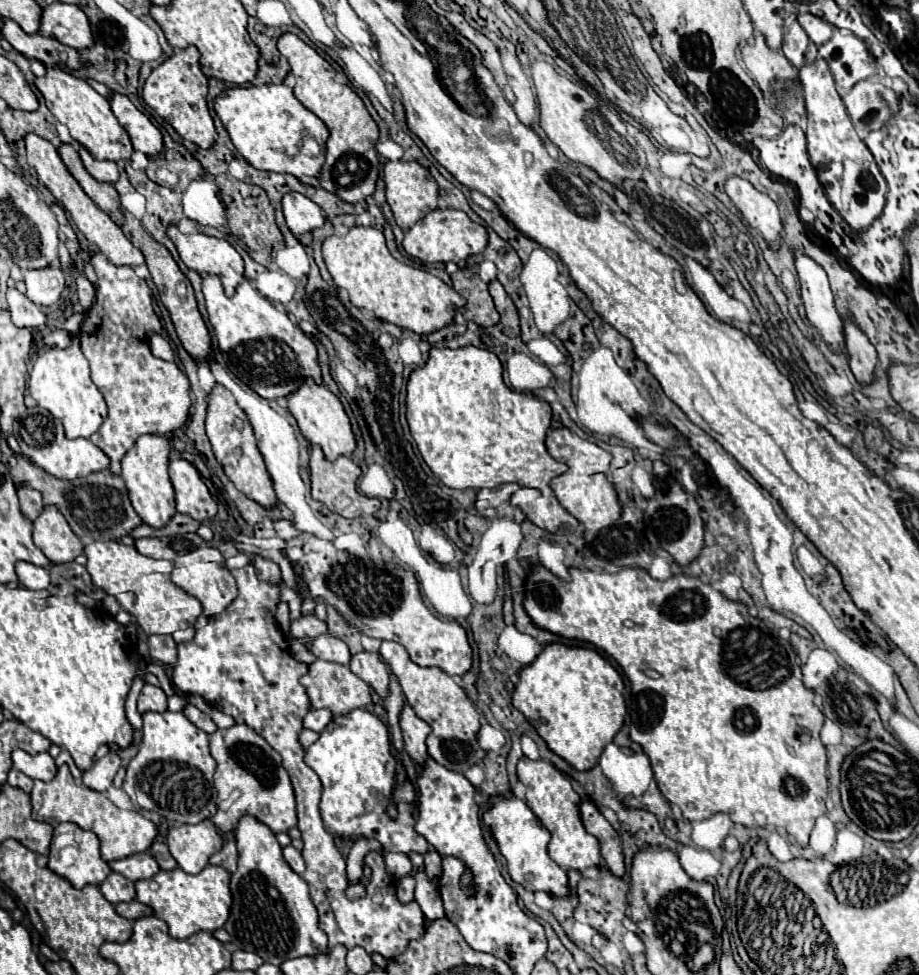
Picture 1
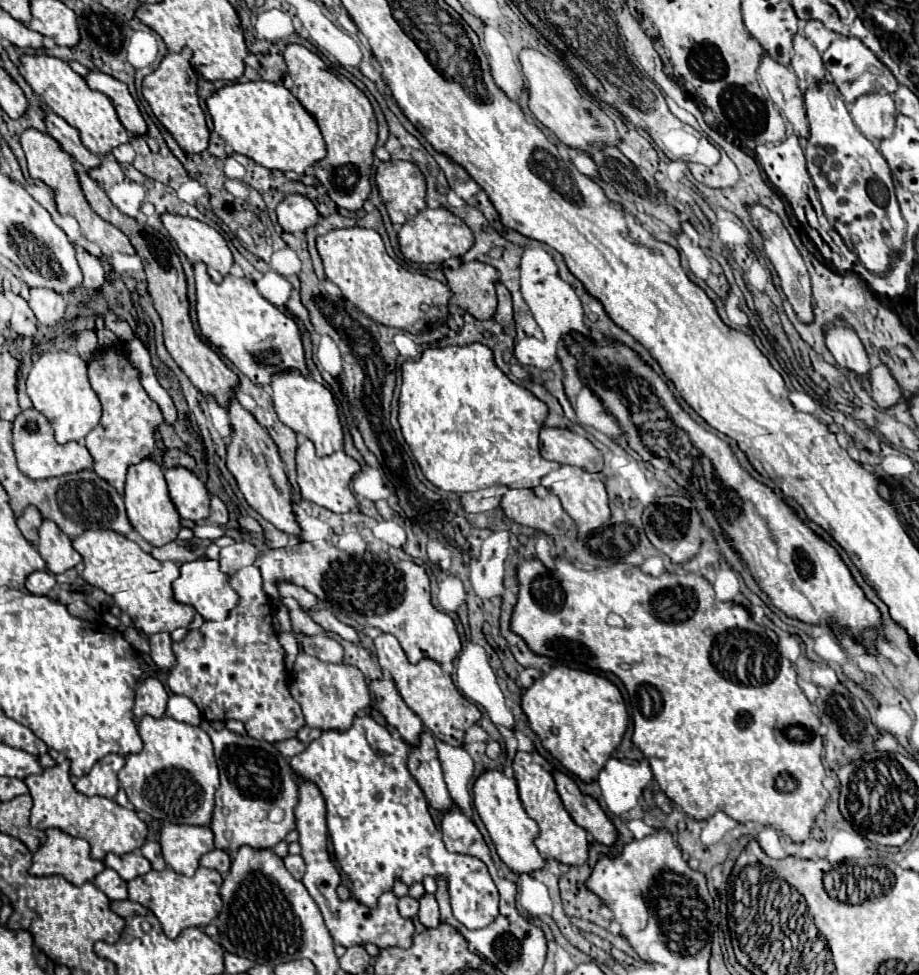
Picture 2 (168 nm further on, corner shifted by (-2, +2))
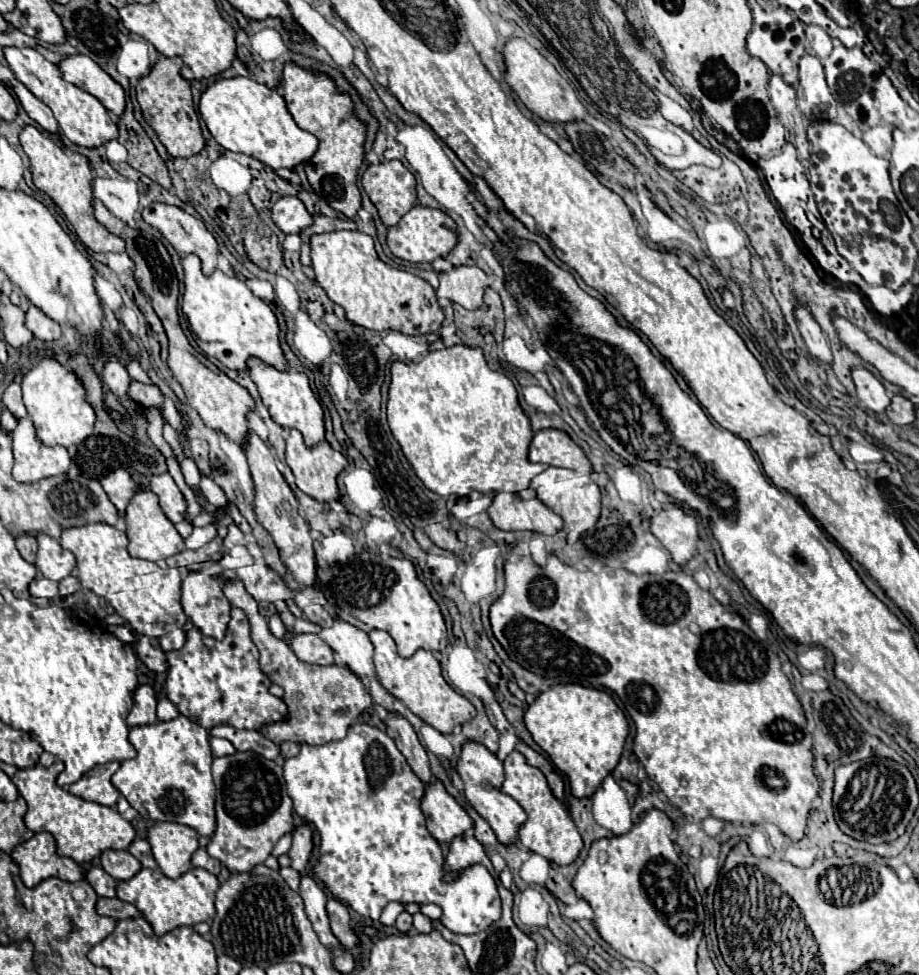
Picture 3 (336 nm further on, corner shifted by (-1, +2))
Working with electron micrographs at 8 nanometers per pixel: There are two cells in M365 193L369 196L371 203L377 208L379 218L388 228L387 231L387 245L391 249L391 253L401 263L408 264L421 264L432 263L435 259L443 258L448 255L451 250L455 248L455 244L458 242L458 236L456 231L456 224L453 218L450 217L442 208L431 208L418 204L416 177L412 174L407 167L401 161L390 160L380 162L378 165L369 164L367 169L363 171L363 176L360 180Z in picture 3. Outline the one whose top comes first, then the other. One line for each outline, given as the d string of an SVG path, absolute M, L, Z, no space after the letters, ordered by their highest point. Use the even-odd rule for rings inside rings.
M401 161L369 164L360 181L387 228L395 225L418 204L416 177Z
M415 204L408 213L405 213L401 220L392 227L388 227L387 245L391 253L401 263L421 264L432 263L435 259L443 258L455 248L458 242L456 224L442 208L431 208L420 204Z

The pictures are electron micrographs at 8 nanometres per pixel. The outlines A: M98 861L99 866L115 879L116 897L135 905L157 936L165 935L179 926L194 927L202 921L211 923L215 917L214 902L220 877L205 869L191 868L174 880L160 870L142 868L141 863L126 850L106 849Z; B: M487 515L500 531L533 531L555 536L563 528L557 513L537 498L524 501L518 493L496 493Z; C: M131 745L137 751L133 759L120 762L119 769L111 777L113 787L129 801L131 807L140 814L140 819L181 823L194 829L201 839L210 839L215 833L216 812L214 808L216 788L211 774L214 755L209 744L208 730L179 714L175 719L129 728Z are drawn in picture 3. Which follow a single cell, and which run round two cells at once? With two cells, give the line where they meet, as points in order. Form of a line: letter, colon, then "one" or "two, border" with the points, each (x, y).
A: two, border (141, 867), (133, 876), (115, 881)
B: one
C: one

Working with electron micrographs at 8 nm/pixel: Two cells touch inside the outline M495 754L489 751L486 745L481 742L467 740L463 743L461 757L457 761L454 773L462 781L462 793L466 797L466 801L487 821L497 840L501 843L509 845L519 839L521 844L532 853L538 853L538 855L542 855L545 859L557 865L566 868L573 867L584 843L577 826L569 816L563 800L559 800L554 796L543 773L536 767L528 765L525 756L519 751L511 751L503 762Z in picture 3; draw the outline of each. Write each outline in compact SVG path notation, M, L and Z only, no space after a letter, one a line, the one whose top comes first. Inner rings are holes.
M467 740L461 747L461 757L454 773L462 781L462 793L466 801L487 821L497 840L509 845L518 839L519 827L527 819L527 814L515 799L500 790L505 777L504 763L495 754L489 751L485 744Z
M511 751L503 763L505 777L500 790L515 799L527 814L527 819L519 827L518 839L521 844L552 863L566 868L573 867L584 843L563 800L554 796L543 773L536 767L528 765L525 756L519 751Z

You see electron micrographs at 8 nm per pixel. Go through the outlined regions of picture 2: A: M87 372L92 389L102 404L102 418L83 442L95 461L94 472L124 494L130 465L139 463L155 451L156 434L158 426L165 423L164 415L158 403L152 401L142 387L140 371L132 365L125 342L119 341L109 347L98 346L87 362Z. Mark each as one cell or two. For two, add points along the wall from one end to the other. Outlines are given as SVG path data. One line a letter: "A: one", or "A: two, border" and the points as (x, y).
A: one

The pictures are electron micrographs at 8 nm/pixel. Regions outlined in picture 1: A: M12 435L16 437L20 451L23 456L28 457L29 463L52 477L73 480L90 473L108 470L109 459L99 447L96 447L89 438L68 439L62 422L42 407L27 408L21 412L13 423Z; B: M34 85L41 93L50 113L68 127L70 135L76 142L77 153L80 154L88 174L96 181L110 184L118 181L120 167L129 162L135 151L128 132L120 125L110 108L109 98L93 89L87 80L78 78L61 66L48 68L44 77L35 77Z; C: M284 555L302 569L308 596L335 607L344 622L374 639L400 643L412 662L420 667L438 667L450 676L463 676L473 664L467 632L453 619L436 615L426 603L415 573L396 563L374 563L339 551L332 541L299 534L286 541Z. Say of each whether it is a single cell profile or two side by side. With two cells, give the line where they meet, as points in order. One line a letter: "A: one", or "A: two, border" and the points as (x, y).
A: one
B: two, border (76, 144), (81, 144), (100, 160), (113, 160), (120, 166)
C: one

